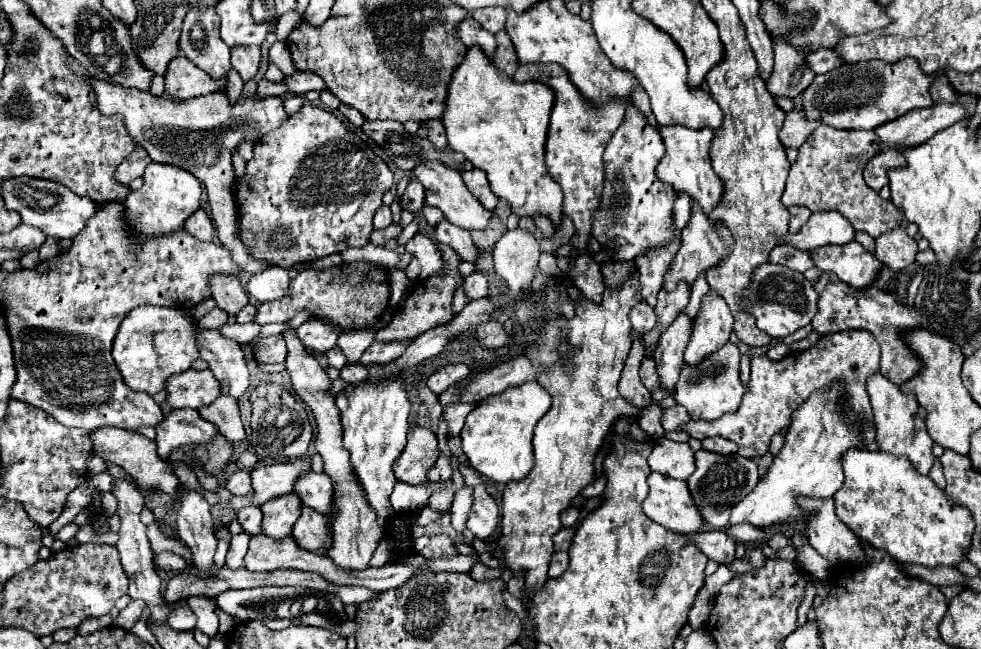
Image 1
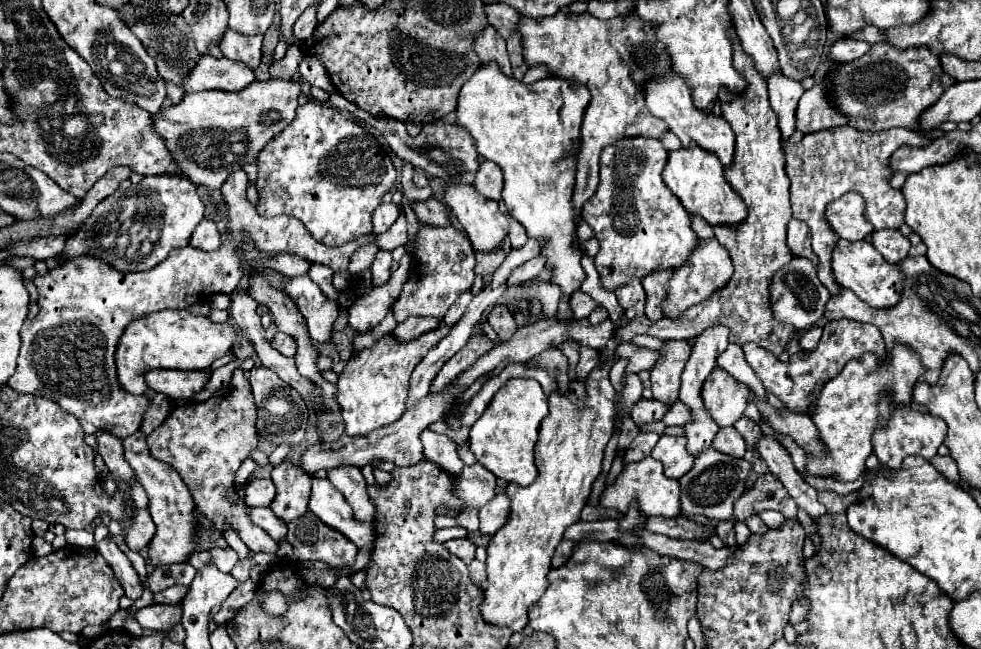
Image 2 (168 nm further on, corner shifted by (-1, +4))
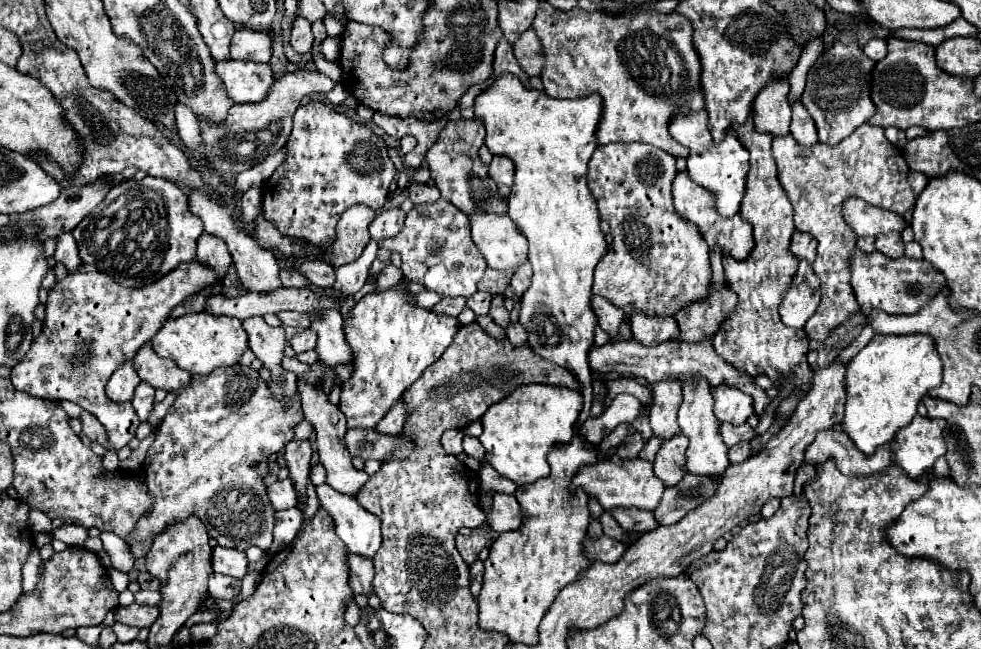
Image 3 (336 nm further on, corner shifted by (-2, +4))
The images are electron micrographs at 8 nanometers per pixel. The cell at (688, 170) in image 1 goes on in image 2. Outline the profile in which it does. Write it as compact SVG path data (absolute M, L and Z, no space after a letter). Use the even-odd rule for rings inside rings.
M689 146L689 150L681 148L669 152L669 162L663 170L663 180L669 186L669 190L681 200L681 204L689 214L699 214L709 224L737 224L747 216L743 200L725 180L717 156L707 154L707 150L701 150L699 146Z

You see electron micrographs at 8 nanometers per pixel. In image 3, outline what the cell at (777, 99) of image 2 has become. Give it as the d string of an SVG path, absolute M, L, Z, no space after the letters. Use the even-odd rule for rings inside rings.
M862 124L838 146L828 146L819 141L806 150L792 136L774 138L772 154L778 166L778 180L794 208L796 230L808 232L818 240L818 256L812 268L820 278L822 300L804 330L808 338L824 342L840 324L860 312L850 286L850 254L856 248L858 236L842 218L842 204L846 198L854 196L882 210L904 216L916 200L908 184L910 170L902 152L884 136L884 128L872 124Z

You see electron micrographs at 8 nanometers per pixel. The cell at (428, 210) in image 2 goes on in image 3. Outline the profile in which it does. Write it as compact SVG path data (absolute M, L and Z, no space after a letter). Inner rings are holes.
M410 178L408 198L412 200L412 204L426 204L426 202L436 202L436 200L440 198L440 192L438 192L438 188L434 188L434 186L420 184L420 182L414 182L414 180Z

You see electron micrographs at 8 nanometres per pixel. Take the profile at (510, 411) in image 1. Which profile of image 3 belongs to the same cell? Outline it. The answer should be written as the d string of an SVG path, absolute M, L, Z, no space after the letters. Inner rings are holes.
M527 384L518 386L502 402L490 406L482 416L484 432L480 436L486 448L486 460L498 474L510 478L518 486L532 484L550 474L546 456L560 444L568 444L574 436L574 424L582 410L582 394L576 390L562 390L562 386Z

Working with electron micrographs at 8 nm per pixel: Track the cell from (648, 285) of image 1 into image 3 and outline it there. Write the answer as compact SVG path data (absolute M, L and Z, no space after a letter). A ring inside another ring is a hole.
M632 314L630 326L636 342L644 346L656 346L658 342L668 342L678 338L678 326L674 318L648 318L644 314Z

